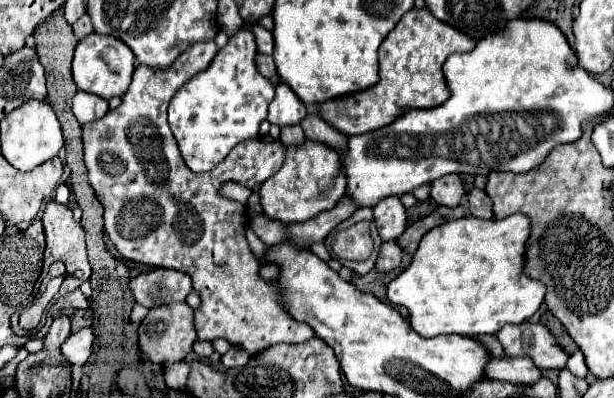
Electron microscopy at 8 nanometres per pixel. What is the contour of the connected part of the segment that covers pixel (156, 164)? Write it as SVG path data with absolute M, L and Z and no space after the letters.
M214 41L194 43L176 59L176 63L168 71L154 71L146 65L138 65L132 75L132 83L122 97L122 105L118 109L110 109L102 119L96 119L82 127L84 159L90 185L94 187L98 201L104 205L104 231L118 253L124 259L136 263L178 269L190 275L194 289L202 299L198 309L194 311L198 339L214 341L224 337L232 345L242 345L254 355L276 343L304 343L314 337L314 331L308 327L308 323L292 319L292 315L288 315L288 309L284 307L284 295L280 287L260 277L262 263L256 259L246 241L246 207L236 201L218 197L218 185L222 185L224 181L236 181L248 189L254 189L264 183L264 179L274 175L284 161L282 143L266 143L262 139L238 143L212 171L196 175L194 171L188 171L188 167L184 167L184 159L180 159L176 139L168 127L166 109L172 95L176 95L176 91L184 83L188 83L188 79L208 69L210 61L216 57L216 51L218 49Z

